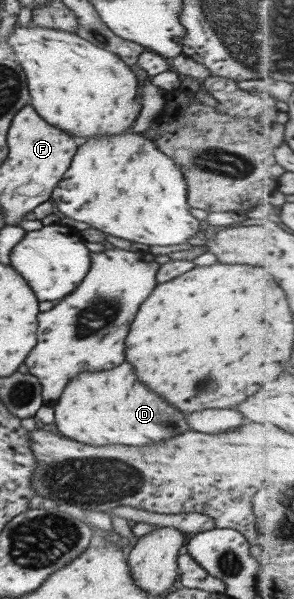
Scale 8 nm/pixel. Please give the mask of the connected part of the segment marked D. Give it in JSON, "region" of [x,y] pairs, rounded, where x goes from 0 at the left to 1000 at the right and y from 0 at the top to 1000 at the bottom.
{"region":[[[432,606],[344,623],[282,619],[265,626],[231,636],[177,679],[194,720],[238,735],[313,745],[405,741],[500,746],[643,716],[629,706],[629,689],[609,689],[548,663],[493,649]]]}

